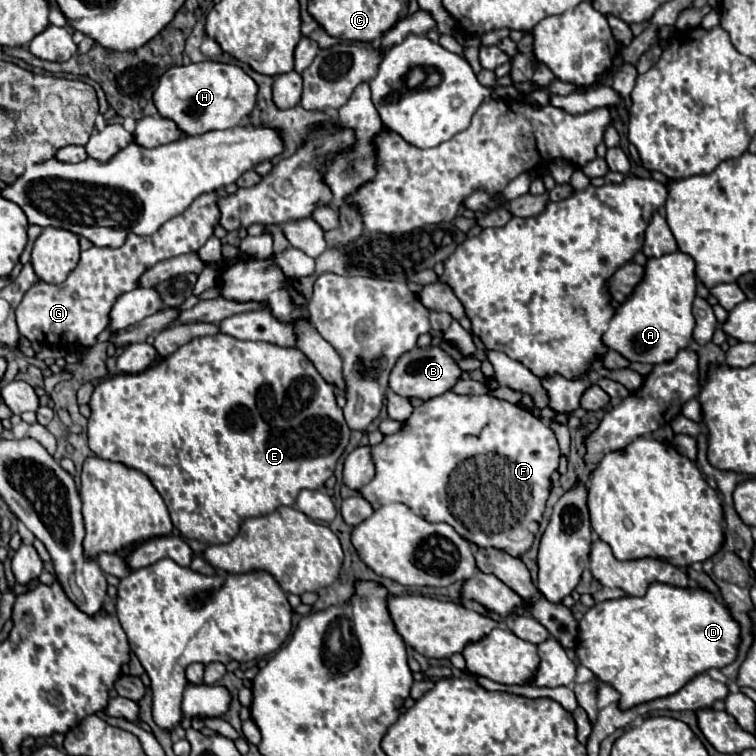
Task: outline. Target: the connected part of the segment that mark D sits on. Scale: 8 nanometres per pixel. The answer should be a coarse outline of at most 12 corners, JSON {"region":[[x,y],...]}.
{"region":[[699,587],[593,605],[577,661],[629,709],[735,661]]}

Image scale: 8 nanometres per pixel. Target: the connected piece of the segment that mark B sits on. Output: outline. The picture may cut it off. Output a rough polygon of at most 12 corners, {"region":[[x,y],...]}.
{"region":[[439,345],[399,357],[389,387],[427,401],[461,377]]}

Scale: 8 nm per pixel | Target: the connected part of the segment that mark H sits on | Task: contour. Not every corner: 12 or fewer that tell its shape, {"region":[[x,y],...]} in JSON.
{"region":[[171,67],[153,93],[185,135],[237,127],[257,85],[239,67]]}

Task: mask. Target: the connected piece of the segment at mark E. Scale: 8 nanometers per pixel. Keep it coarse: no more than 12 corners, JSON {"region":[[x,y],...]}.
{"region":[[197,337],[103,379],[91,451],[181,535],[323,487],[351,433],[299,349]]}

